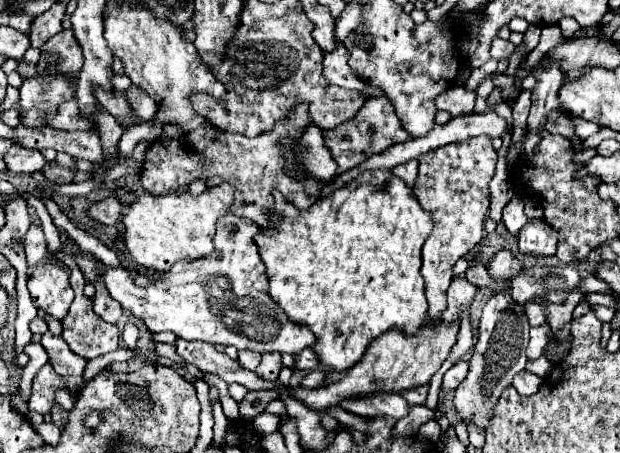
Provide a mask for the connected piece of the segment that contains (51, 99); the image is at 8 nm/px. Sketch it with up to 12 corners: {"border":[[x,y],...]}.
{"border":[[72,31],[42,45],[42,81],[20,87],[22,123],[42,127],[74,97],[62,73],[82,69]]}

